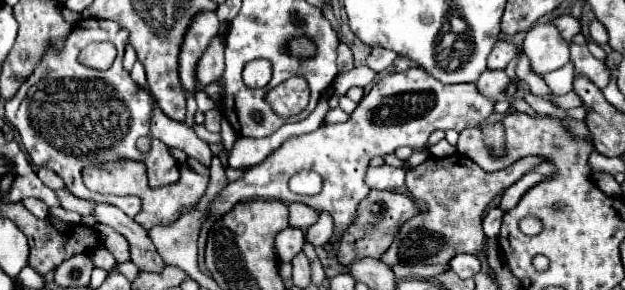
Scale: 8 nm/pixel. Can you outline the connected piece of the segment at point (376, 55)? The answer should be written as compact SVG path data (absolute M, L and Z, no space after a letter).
M372 50L370 58L366 60L366 66L372 68L374 72L382 72L388 66L392 66L392 62L396 60L396 54L390 50Z

